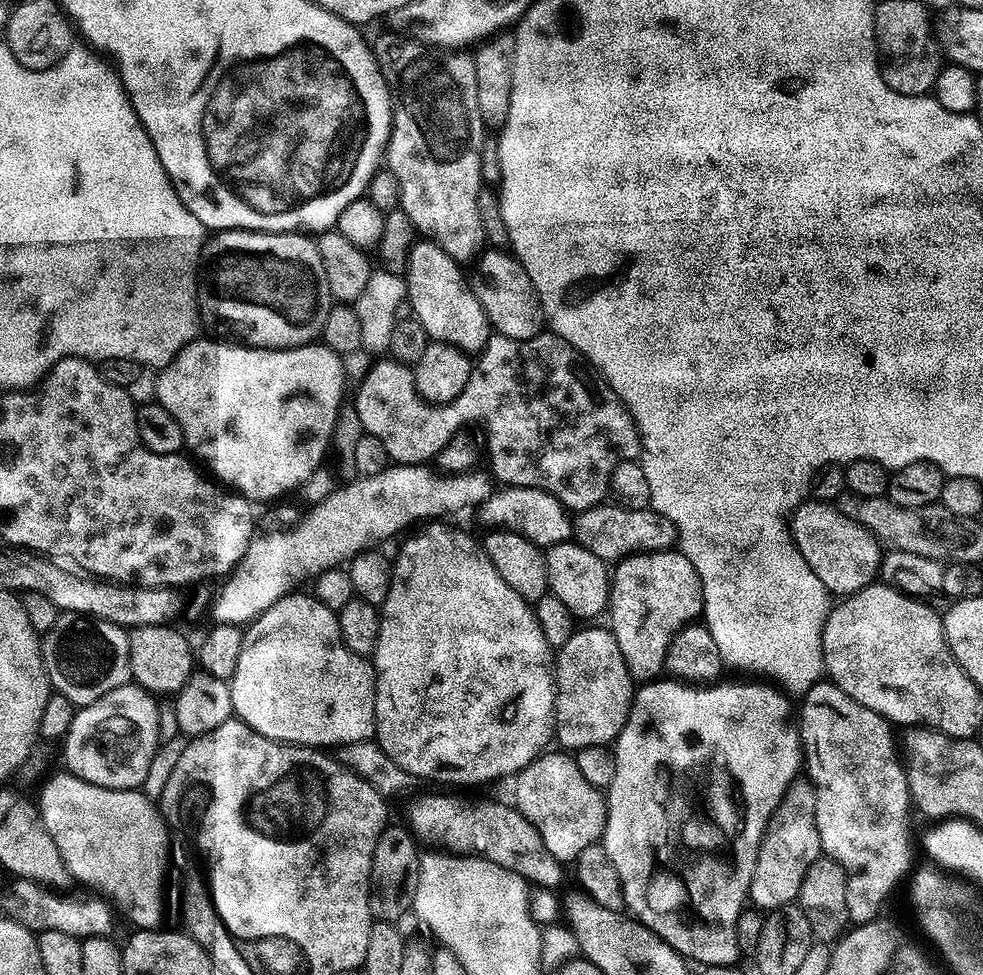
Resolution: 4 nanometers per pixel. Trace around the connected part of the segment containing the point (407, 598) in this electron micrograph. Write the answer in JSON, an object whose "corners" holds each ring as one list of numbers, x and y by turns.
{"corners":[[428,522,423,525,421,532,413,531,408,541,400,548,396,560,392,564,392,581,390,582,390,594,386,594,386,602,379,605,380,609,380,633,378,634,378,646,374,653,374,671,376,674,376,734,375,741,387,756,396,763,409,777,416,778,421,776,424,780,437,780,437,785,452,786,448,784,488,784,491,780,500,780,503,776,508,778,515,777,516,773,526,767,531,760,536,759,553,743,554,725,556,723,556,674,554,671,554,649,546,642,546,637,542,634,542,626,538,626,538,618,534,611,533,605,529,601,524,600,518,594,514,594,514,590,510,590,510,586,506,586,506,582,502,582,498,570,494,570,494,566,490,562,490,558,484,553,483,547,472,536,467,536,464,532,459,532,456,528,444,524,448,522]]}

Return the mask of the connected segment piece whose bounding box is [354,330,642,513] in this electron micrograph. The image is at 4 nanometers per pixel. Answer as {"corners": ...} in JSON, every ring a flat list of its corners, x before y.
{"corners":[[551,330,541,331,539,336,530,338,529,340,515,340,514,338,506,338,499,334,489,335,486,346,475,357,472,373,466,382,466,386,462,390,462,394,458,394,458,398,454,398,450,404,429,404,421,399,419,392,416,391,416,378,413,369,409,365,402,364,398,360,391,358,380,358,380,360,371,365,363,376,359,377,358,384,360,389,356,392,356,405,354,411,356,417,360,419,361,429,367,435,378,438,378,442,382,442,382,446,386,446,386,454,389,461,398,464,422,464,427,465,429,462,435,461,439,457,441,450,448,445,448,441,461,431,464,424,472,424,475,420,481,420,484,428,488,431,488,448,486,444,486,460,492,463,490,472,493,477,504,486,513,488,537,488,538,490,546,490,550,494,554,494,554,498,558,498,564,503,565,508,573,513,584,512,587,508,593,508,595,504,605,503,606,497,610,492,612,482,612,471,614,466,618,466,623,460,639,461,642,456,642,437,640,431,636,429,636,422,632,420,632,415,628,412,620,399,614,394,614,390,606,383,603,376,589,364,588,359,584,357,578,350,574,350,574,346,570,346,570,342,566,342,561,336,556,335]]}

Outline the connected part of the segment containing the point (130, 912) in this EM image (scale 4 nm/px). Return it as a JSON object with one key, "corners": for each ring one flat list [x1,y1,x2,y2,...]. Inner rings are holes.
{"corners":[[67,770,50,776,43,781,38,807,40,821,62,854,63,867,88,890,121,908,137,929,159,929,170,832,157,805,143,791,94,786]]}

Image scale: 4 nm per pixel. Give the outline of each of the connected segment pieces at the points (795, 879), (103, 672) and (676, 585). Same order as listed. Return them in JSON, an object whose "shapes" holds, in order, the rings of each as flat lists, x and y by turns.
{"shapes":[[[797,778,776,808,758,850,754,878,748,891,751,903,760,910,781,908,799,897,809,866,821,859,820,835,816,825,816,788,807,778]],[[60,612,48,632,43,633,40,652,44,655,44,671,48,674,49,685,77,706,98,702,98,698,102,698,110,690,132,680,128,632,119,624,97,616,85,616,83,612]],[[669,550,666,552,635,552,633,556,626,556,611,569,610,572,610,591,608,594,608,608,612,612,612,624,610,631,616,637,618,650,622,650,622,658,628,667,628,673,636,682,651,682,664,672,664,659,666,650,670,646,672,638,679,634,680,631,688,624,699,621,704,610,704,591,702,590,702,581,698,578,698,570,694,570,692,563,685,558,684,553,679,550]]]}

